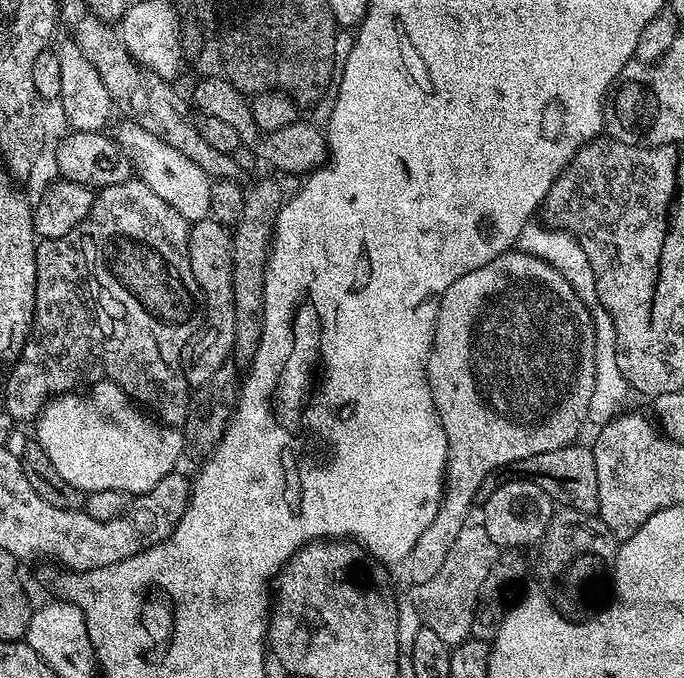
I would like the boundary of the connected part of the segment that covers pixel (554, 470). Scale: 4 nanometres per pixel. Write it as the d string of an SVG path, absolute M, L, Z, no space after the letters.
M583 443L567 444L564 448L558 450L546 450L546 454L534 454L525 460L519 460L516 464L507 464L504 468L496 468L490 474L486 474L486 478L482 482L479 495L487 498L490 494L494 494L494 490L498 490L498 486L502 486L506 477L523 478L531 480L533 484L539 485L548 496L557 505L565 508L573 508L579 512L589 514L595 513L598 509L598 466L594 466L594 454L591 447L585 446Z

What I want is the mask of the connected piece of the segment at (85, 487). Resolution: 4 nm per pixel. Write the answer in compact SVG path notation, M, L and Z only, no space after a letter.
M101 384L92 400L77 400L74 393L53 396L35 421L35 443L46 450L54 470L82 494L98 490L122 490L129 494L148 492L162 478L177 471L186 441L179 427L157 422L151 415L132 412L116 388Z

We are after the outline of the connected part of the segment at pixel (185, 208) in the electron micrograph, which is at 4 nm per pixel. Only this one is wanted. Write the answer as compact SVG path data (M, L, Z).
M125 119L123 123L124 125L114 132L114 139L131 162L132 171L138 179L146 182L146 186L150 186L154 194L162 198L162 202L178 210L178 214L182 214L184 220L195 222L209 219L212 211L210 194L213 181L202 170L202 166L194 166L194 162L190 162L186 154L162 142L162 138L154 138L154 134L142 130L142 126L138 126L132 120Z

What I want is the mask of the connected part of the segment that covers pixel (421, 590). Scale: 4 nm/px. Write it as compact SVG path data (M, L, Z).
M469 522L464 525L458 538L447 545L443 557L442 570L438 570L430 582L415 589L414 603L416 609L423 614L423 623L434 630L442 642L455 646L469 639L484 583L498 557L498 545L492 541L490 534L486 534L483 523Z

